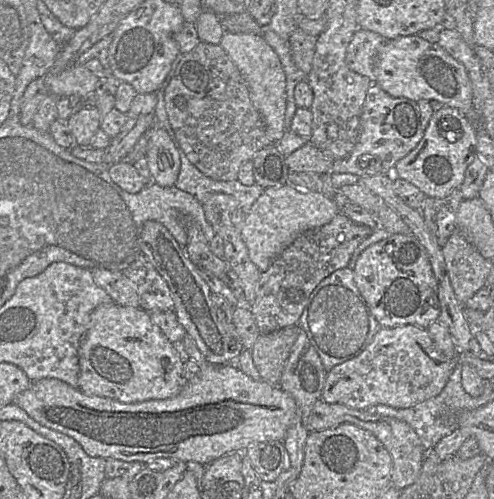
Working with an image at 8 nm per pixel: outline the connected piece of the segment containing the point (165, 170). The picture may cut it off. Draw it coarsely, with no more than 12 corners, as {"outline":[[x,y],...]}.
{"outline":[[157,123],[147,131],[151,182],[175,186],[181,166],[171,136]]}

